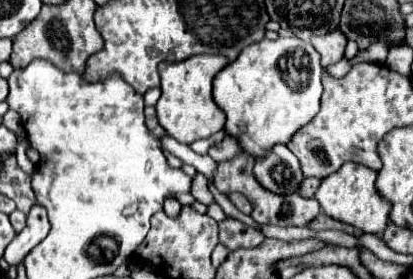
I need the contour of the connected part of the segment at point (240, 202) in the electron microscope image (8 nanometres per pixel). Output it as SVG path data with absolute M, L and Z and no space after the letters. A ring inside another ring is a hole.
M232 192L232 194L228 194L228 198L230 198L230 202L238 208L238 210L242 210L244 214L250 214L252 212L252 206L250 206L250 202L242 196L242 194L238 194L238 192Z

